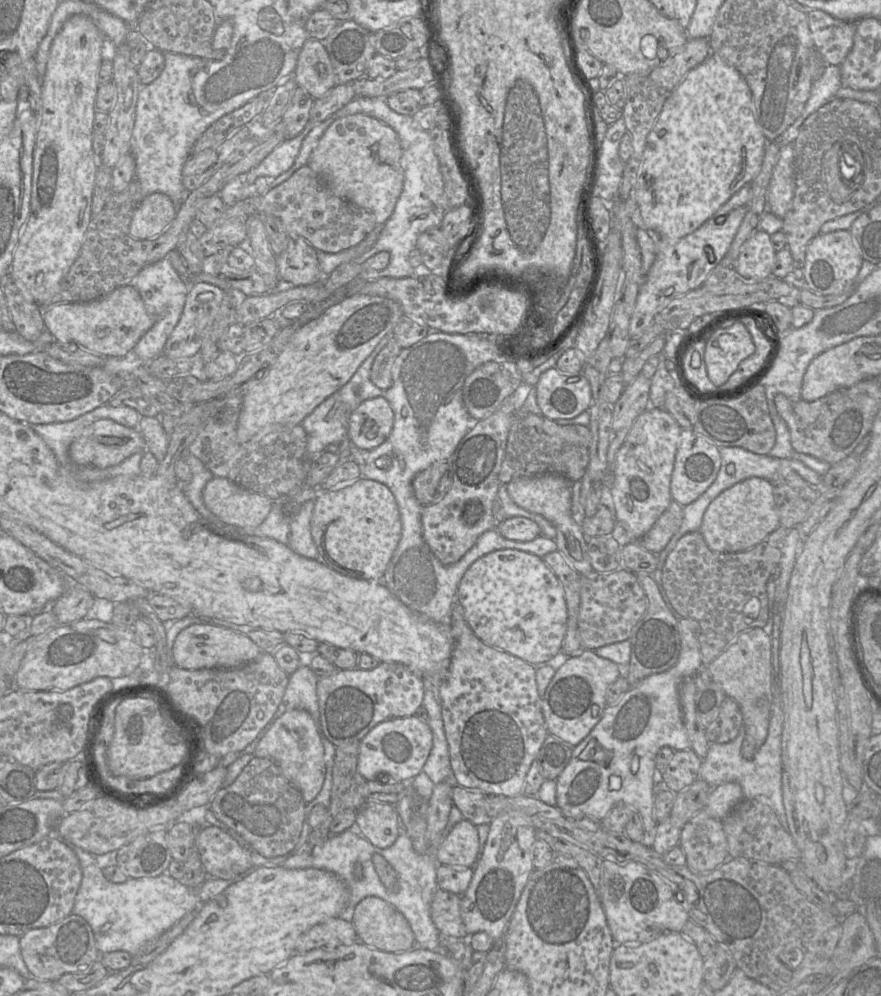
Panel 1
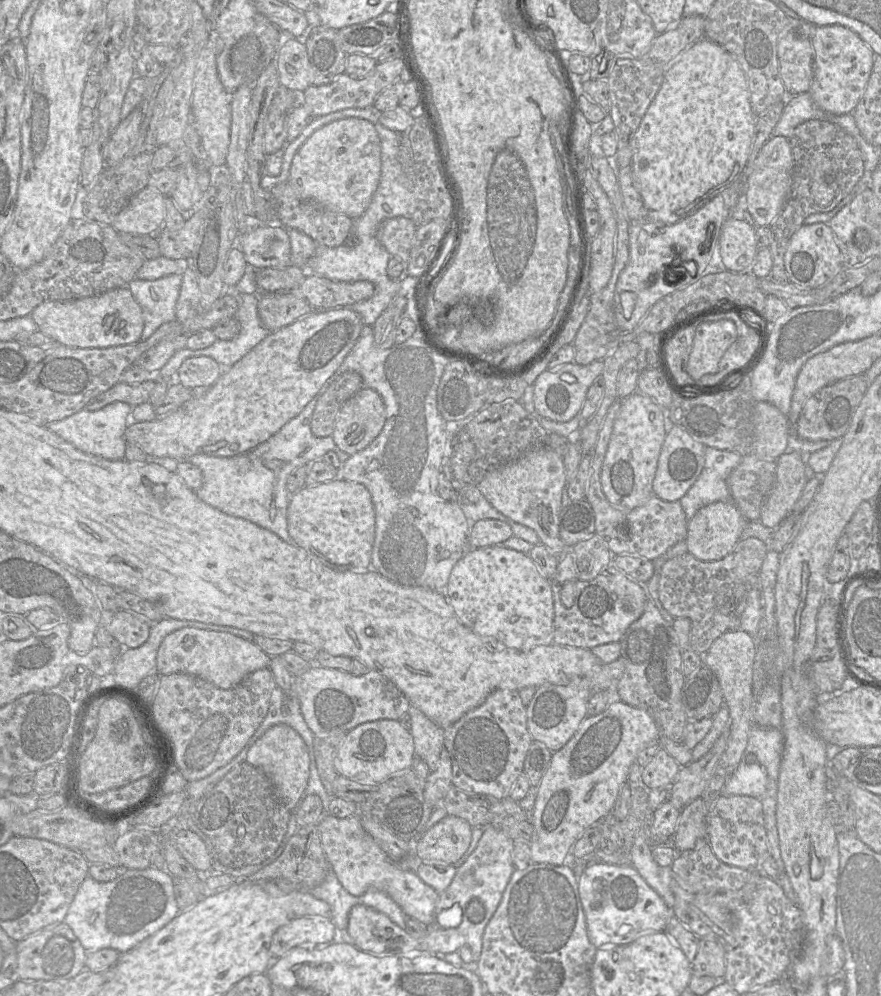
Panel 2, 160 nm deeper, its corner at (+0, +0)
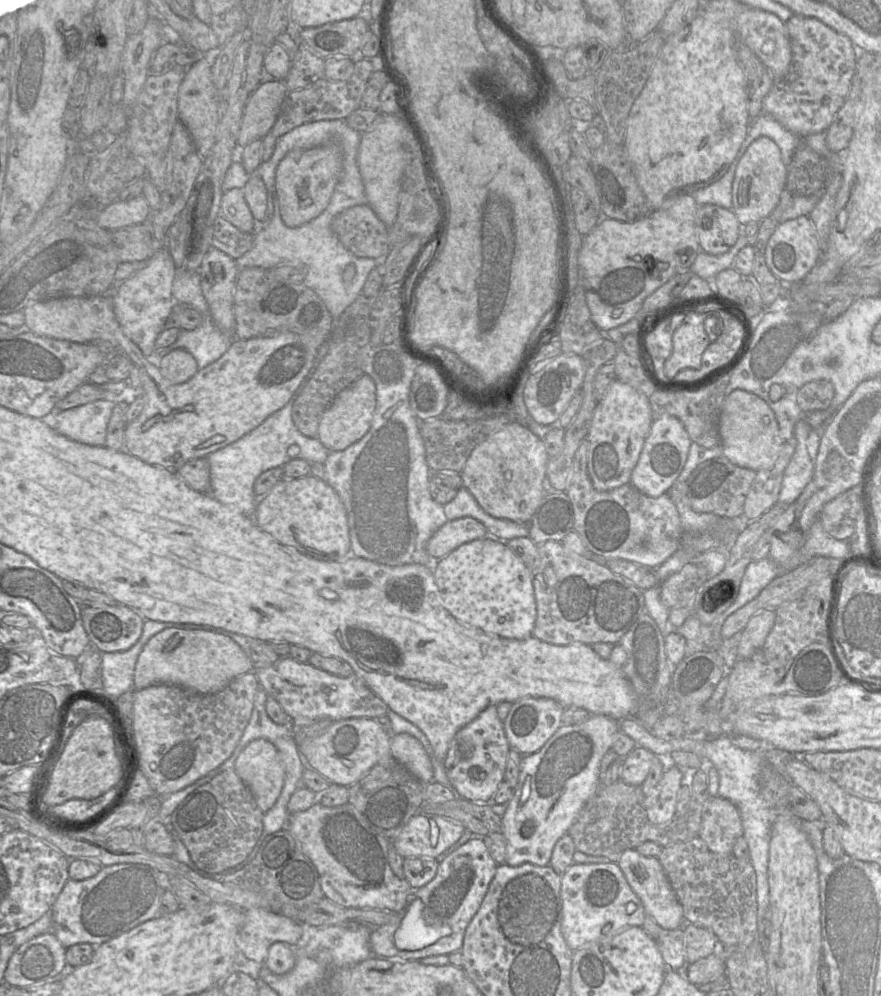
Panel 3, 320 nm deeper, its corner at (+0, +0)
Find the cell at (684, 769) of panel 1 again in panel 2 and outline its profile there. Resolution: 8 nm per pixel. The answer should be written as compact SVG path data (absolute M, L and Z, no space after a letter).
M660 744L660 749L644 767L642 780L652 789L658 787L670 787L676 779L681 765Z

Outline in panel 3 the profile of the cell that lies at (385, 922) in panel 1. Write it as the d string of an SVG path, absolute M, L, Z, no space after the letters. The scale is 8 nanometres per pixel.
M482 837L471 839L445 857L441 857L435 877L425 886L417 888L415 899L401 913L400 922L390 922L372 930L370 946L373 953L386 959L421 960L461 951L465 930L478 911L497 867L498 864L491 857Z

